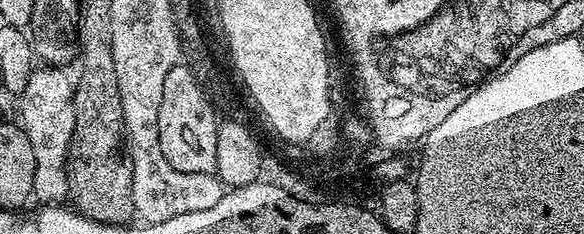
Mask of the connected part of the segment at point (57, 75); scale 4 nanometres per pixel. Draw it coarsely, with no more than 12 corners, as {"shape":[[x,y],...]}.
{"shape":[[38,67],[20,95],[36,155],[33,200],[68,197],[74,86]]}

